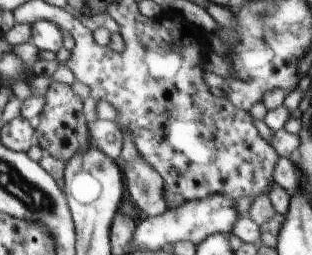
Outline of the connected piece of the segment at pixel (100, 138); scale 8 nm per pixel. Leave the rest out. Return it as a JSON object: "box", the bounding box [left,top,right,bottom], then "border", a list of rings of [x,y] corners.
{"box":[89,119,124,159],"border":[[[96,119],[93,123],[90,123],[89,128],[91,145],[100,147],[112,159],[121,156],[124,129],[116,123],[116,120]]]}

